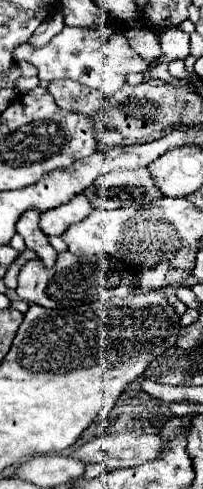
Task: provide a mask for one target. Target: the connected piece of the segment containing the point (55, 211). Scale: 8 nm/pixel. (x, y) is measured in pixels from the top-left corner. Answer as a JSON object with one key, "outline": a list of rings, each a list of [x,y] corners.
{"outline":[[[76,194],[70,202],[58,206],[58,208],[52,208],[48,212],[42,212],[40,214],[40,228],[48,236],[54,236],[54,234],[60,236],[68,230],[68,226],[88,218],[92,212],[94,212],[92,202],[84,194]]]}

